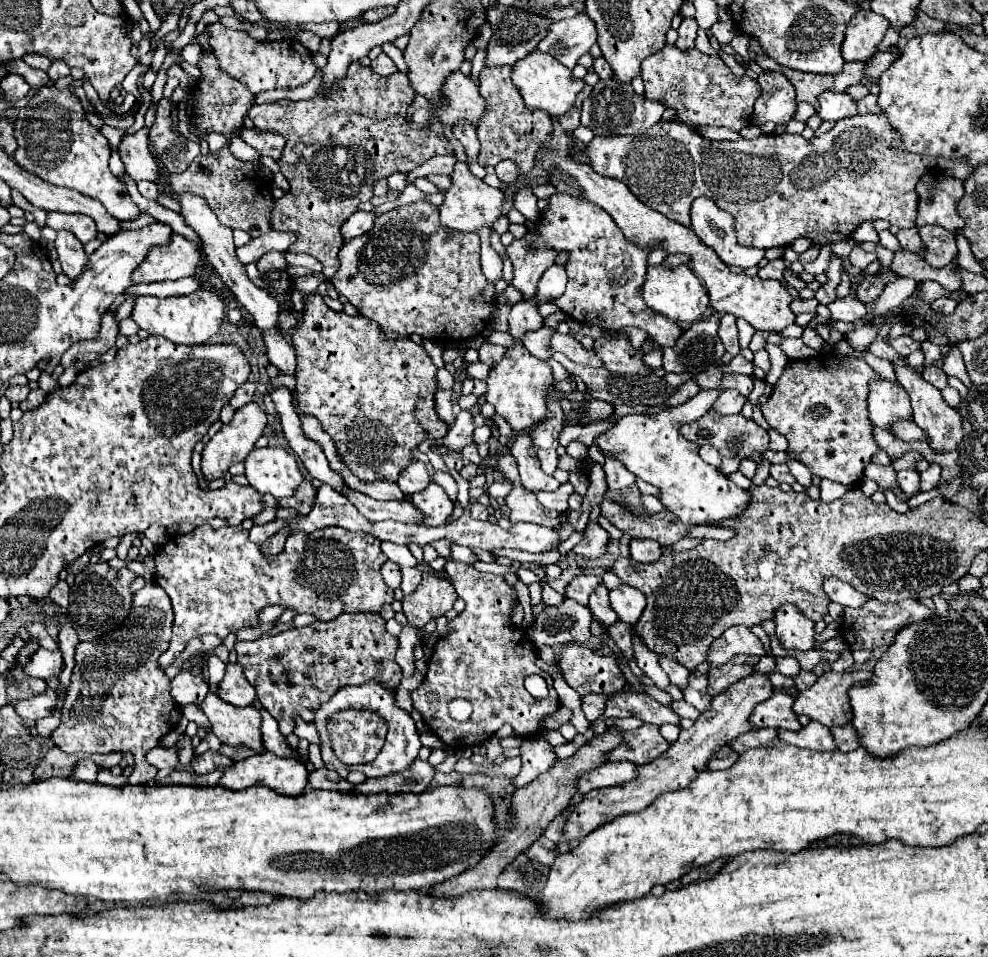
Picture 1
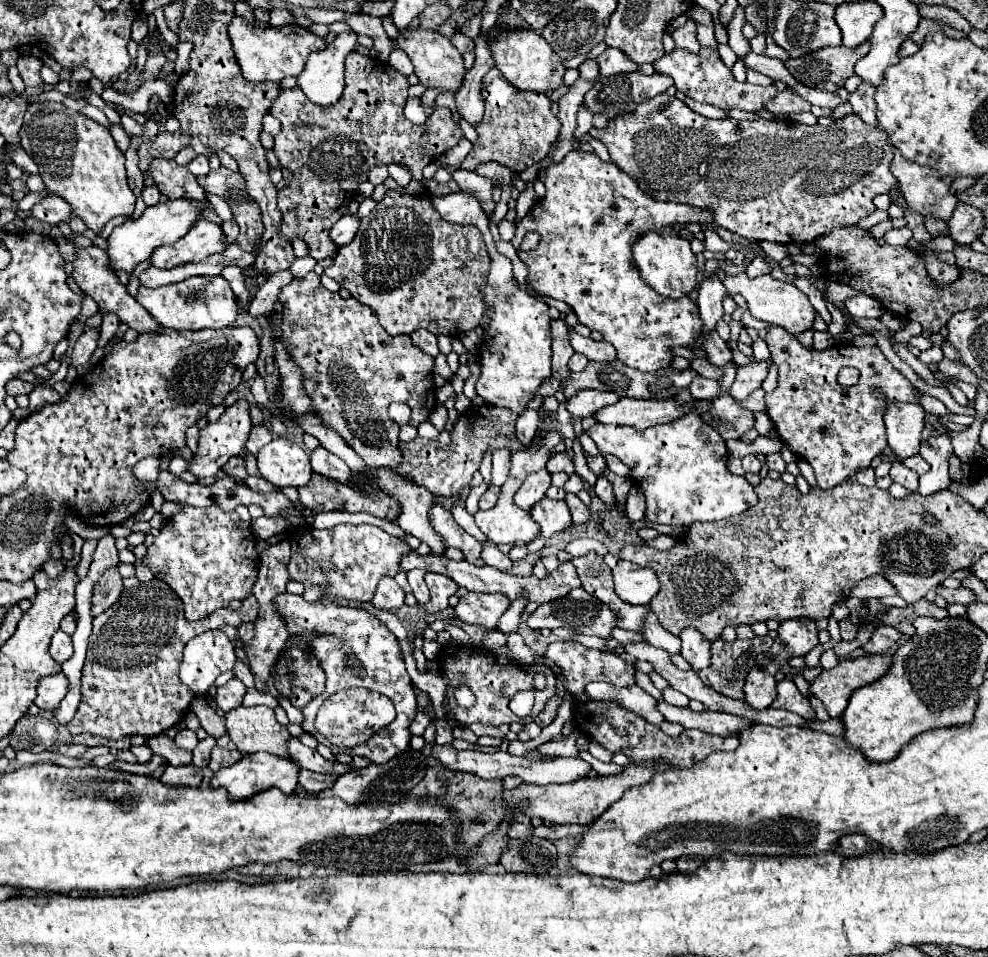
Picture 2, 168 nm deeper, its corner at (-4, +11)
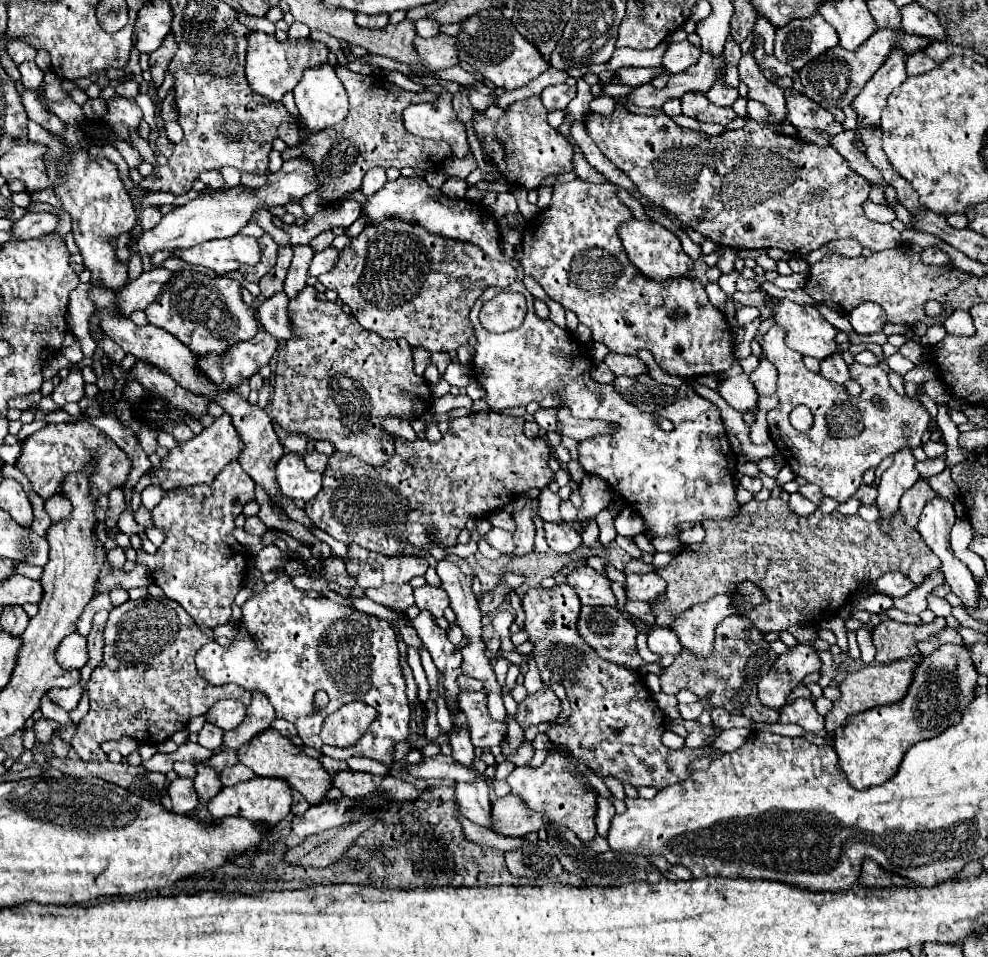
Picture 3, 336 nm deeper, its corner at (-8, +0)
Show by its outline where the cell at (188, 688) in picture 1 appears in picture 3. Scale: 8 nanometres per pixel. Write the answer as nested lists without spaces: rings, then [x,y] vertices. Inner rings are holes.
[[[278,571],[278,573],[280,577],[274,583],[266,585],[264,593],[250,597],[242,605],[244,621],[238,627],[238,637],[230,641],[228,647],[222,647],[218,643],[206,643],[198,651],[196,669],[200,677],[212,685],[236,683],[248,691],[254,691],[254,689],[264,691],[276,709],[276,717],[296,725],[304,745],[314,747],[328,757],[334,757],[334,759],[370,757],[390,769],[394,765],[394,745],[410,737],[410,717],[412,717],[412,709],[408,705],[408,695],[406,695],[406,681],[400,667],[400,651],[398,651],[394,627],[378,617],[342,607],[330,599],[310,599],[304,591],[296,589],[288,581],[284,571]],[[320,689],[328,693],[330,703],[324,709],[316,711],[314,693]],[[350,701],[364,701],[372,705],[378,711],[378,719],[372,723],[370,731],[354,747],[338,749],[338,747],[324,745],[318,737],[322,721],[326,719],[326,715],[334,713],[338,707]]]

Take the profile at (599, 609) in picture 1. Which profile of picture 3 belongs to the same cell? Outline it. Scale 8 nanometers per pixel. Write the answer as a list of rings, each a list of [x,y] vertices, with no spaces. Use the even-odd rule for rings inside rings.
[[[590,565],[572,569],[568,573],[568,585],[572,585],[582,601],[582,605],[598,605],[598,607],[616,607],[616,597],[610,589],[610,581],[600,575]]]

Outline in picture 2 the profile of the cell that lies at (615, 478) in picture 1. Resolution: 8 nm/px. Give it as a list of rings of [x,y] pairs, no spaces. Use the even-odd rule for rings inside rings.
[[[600,476],[600,478],[598,478],[598,482],[596,482],[596,486],[594,486],[594,494],[596,494],[596,496],[598,496],[606,506],[614,504],[612,484],[606,480],[606,476]]]

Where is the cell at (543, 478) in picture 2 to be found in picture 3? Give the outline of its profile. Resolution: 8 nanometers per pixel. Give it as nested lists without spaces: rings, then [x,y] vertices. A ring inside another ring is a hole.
[[[526,503],[524,509],[522,509],[522,515],[514,515],[514,521],[516,521],[516,531],[514,531],[516,551],[514,551],[514,555],[526,555],[534,547],[536,527],[534,527],[532,511],[534,511],[532,503]]]

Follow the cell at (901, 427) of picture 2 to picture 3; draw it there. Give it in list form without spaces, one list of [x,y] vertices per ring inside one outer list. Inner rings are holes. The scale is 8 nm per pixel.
[[[910,447],[900,449],[898,453],[892,455],[892,465],[882,473],[880,483],[878,483],[878,509],[880,509],[880,523],[882,531],[890,533],[890,517],[898,509],[898,501],[910,485],[914,485],[920,475],[914,469],[916,457],[912,455]]]

